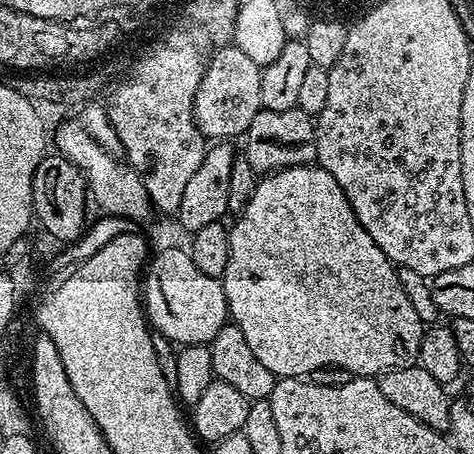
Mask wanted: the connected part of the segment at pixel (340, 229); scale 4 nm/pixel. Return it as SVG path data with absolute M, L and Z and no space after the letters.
M312 163L294 165L266 174L257 181L252 197L233 221L235 222L230 222L229 225L229 263L225 263L225 271L221 278L227 300L227 312L233 324L241 327L241 335L245 335L249 348L253 350L253 355L257 355L261 367L269 367L269 371L273 371L276 378L306 378L308 375L315 375L318 369L344 369L347 372L344 374L347 375L374 378L387 369L414 365L418 362L425 323L417 315L417 311L413 311L413 303L409 303L409 295L405 295L399 282L396 266L391 264L385 251L381 251L381 247L377 247L377 243L369 239L369 231L361 227L349 199L345 199L341 191L341 183L337 183L337 179L329 175L329 171L325 171L317 163Z

